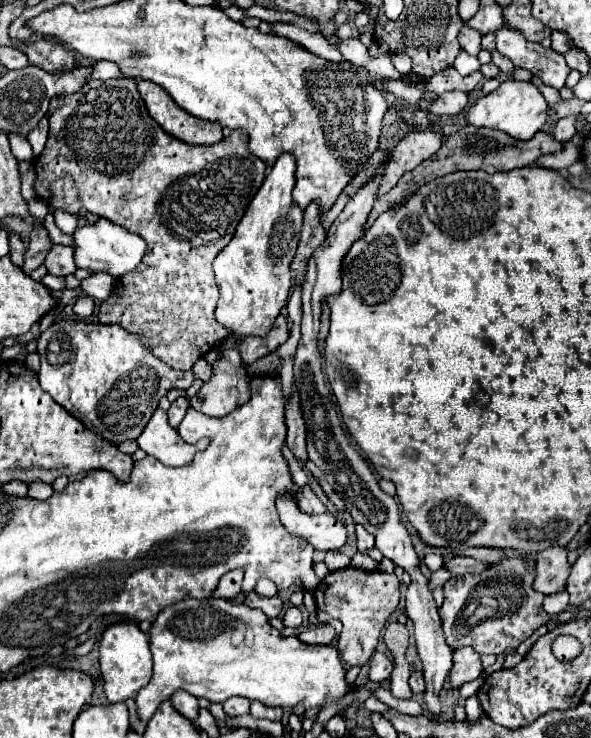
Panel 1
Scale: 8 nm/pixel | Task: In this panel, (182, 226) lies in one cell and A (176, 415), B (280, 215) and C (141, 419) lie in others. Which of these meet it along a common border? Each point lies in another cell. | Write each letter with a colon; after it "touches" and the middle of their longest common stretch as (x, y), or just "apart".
A: apart
B: touches (222, 249)
C: touches (145, 344)

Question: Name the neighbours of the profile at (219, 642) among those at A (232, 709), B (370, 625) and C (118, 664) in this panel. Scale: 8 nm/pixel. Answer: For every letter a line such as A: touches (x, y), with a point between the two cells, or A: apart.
A: touches (237, 696)
B: touches (338, 652)
C: touches (152, 665)

